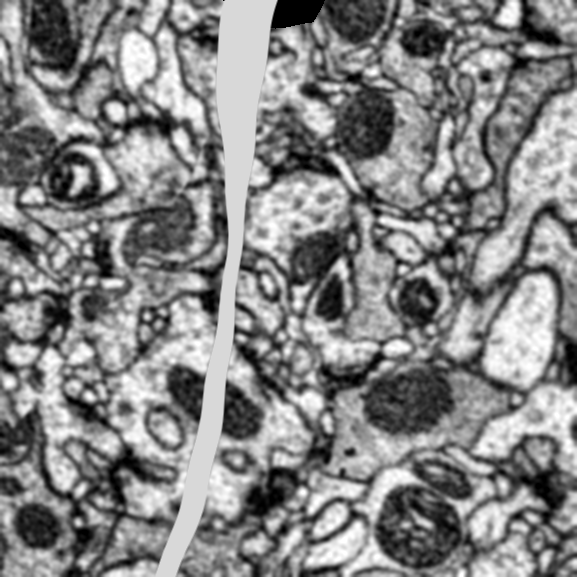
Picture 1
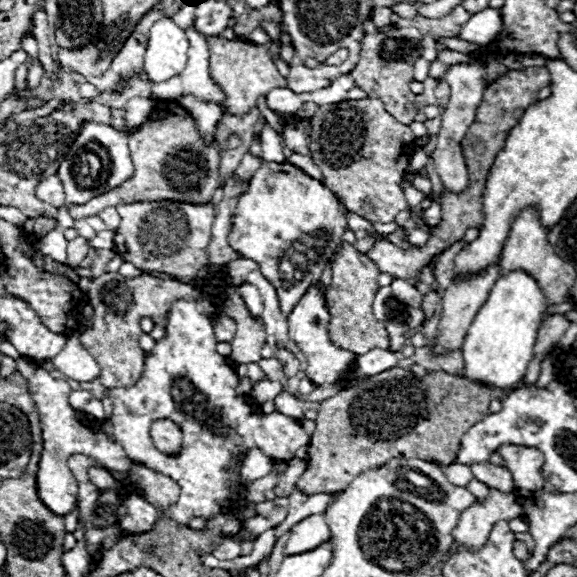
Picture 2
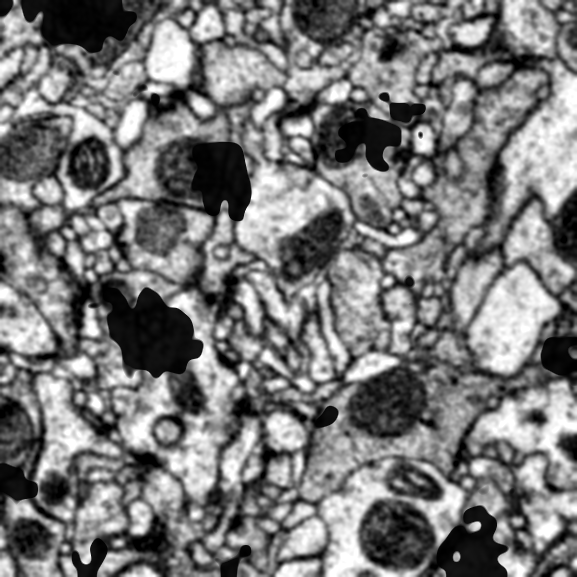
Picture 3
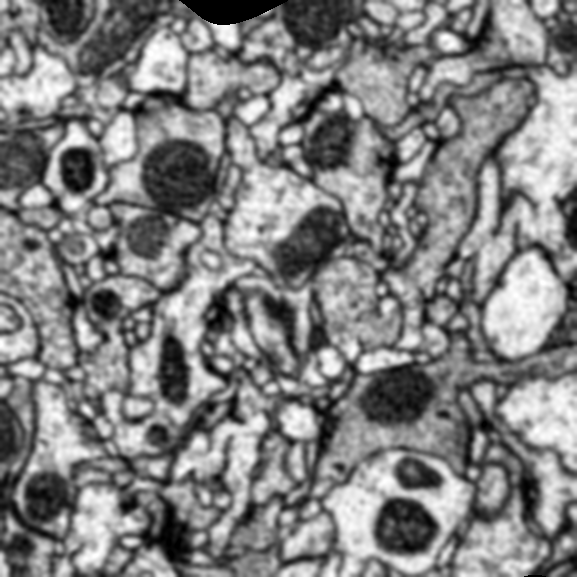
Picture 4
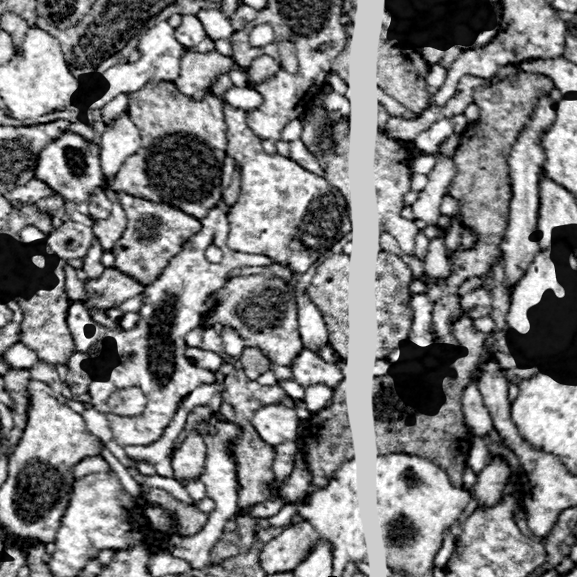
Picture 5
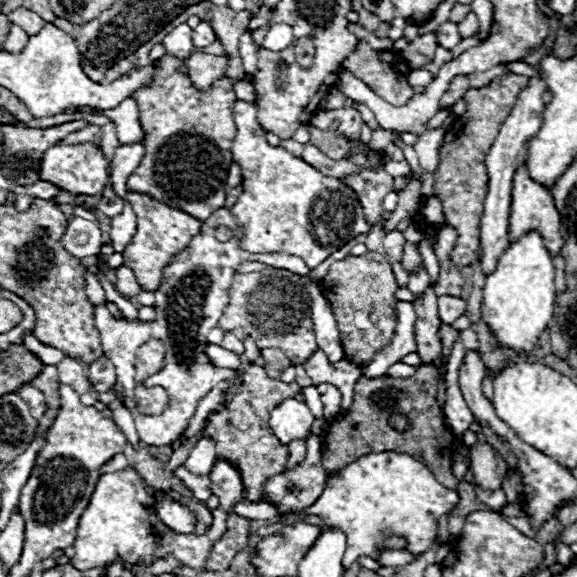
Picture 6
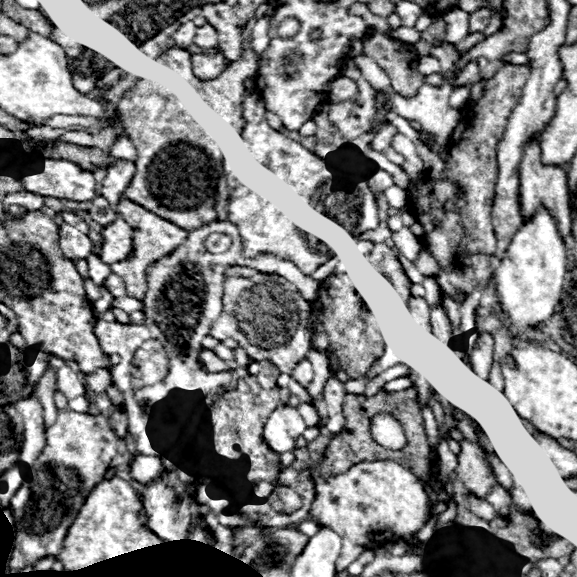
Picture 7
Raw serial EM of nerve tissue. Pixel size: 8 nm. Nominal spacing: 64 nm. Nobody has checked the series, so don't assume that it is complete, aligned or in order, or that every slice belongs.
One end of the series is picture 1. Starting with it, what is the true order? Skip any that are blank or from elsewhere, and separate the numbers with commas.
1, 2, 3, 4, 5, 6, 7

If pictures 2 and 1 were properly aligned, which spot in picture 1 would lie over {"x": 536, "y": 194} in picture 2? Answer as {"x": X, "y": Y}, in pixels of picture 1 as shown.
{"x": 560, "y": 185}

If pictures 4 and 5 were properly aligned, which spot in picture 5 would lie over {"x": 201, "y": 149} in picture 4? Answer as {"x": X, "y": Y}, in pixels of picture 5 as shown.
{"x": 203, "y": 142}

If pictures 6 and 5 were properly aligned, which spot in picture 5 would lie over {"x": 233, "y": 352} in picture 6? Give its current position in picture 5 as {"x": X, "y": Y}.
{"x": 211, "y": 353}

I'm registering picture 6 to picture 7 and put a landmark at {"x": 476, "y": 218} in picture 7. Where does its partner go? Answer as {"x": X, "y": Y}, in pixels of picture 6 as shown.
{"x": 468, "y": 226}

